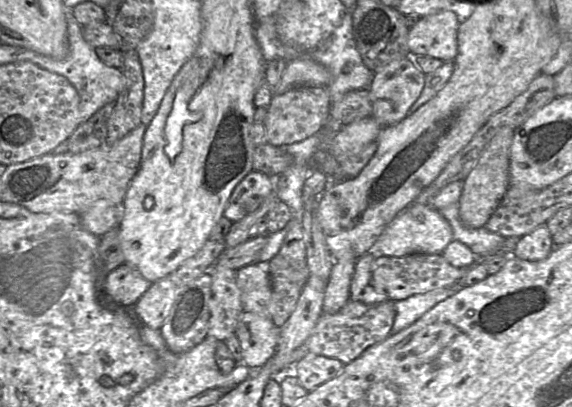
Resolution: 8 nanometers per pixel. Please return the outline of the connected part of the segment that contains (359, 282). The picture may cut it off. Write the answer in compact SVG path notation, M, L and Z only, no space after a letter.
M368 252L357 259L350 285L350 300L375 305L387 300L387 295L375 291L371 281L371 267L375 255Z

